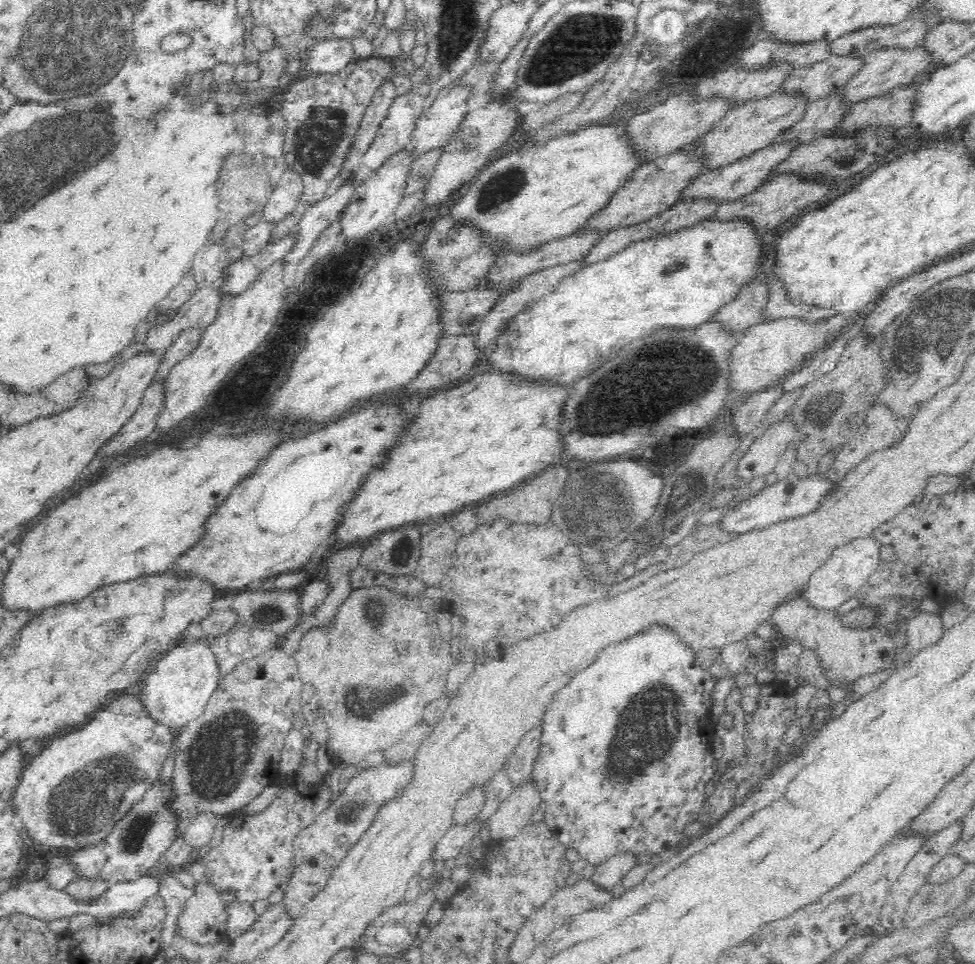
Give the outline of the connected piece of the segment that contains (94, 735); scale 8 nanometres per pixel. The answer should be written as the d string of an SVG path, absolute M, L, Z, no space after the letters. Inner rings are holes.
M94 712L92 720L88 724L82 724L74 732L64 732L60 736L54 736L48 744L42 746L42 750L30 760L28 768L22 774L22 782L16 787L14 794L14 810L18 814L26 814L32 810L40 810L42 806L48 806L48 800L52 798L54 790L70 776L80 774L80 766L86 766L88 762L106 756L106 754L130 754L132 746L136 742L142 742L152 750L152 746L162 746L160 750L166 750L172 746L172 734L170 728L152 720L148 714L140 716L126 716L126 714L114 714L114 712Z

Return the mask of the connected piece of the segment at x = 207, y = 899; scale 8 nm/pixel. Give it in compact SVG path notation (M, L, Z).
M205 878L197 882L194 880L194 894L190 896L185 902L176 928L181 938L186 940L194 940L199 945L209 946L216 940L224 937L224 930L226 926L226 908L227 905L222 901L216 885L209 879Z

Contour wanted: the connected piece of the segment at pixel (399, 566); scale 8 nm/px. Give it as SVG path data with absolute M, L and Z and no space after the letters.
M420 523L382 531L376 538L372 538L364 549L361 565L398 576L412 574L421 556Z

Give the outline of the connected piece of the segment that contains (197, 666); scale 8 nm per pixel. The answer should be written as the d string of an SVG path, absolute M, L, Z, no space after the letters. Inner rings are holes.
M204 642L176 646L164 656L160 656L152 664L152 670L148 670L144 680L142 702L146 704L150 716L156 716L156 720L168 726L184 726L196 716L200 716L206 710L208 700L221 680L221 670L216 658L217 654Z

